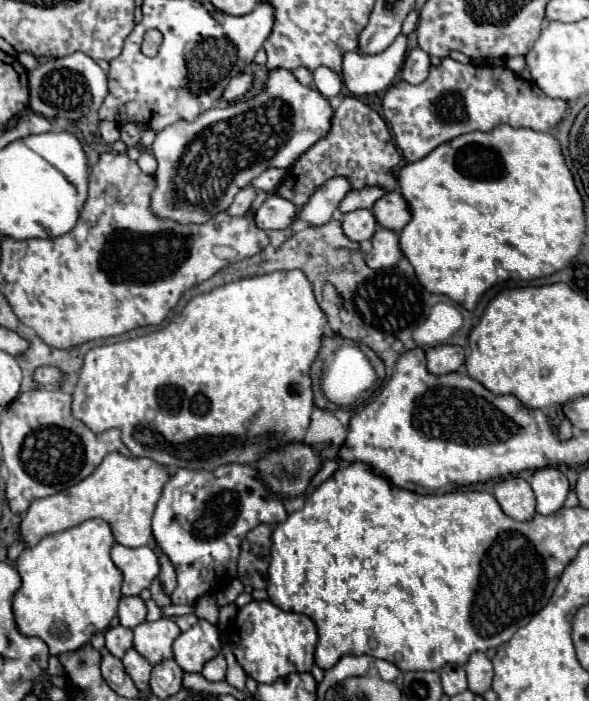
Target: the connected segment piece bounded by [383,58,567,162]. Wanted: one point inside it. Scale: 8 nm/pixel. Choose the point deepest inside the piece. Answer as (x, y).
(450, 103)

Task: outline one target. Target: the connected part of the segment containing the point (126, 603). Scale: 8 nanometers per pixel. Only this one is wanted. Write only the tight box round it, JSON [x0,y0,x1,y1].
[119,596,147,628]

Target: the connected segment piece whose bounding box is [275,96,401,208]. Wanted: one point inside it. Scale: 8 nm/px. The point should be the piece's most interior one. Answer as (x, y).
(359, 147)

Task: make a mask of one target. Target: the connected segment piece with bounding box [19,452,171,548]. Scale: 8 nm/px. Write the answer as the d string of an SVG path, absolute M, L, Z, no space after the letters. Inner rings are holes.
M115 452L107 454L99 468L79 484L71 486L65 492L33 500L27 514L21 520L19 540L31 548L49 534L67 530L71 526L79 526L89 518L101 518L111 526L115 542L131 548L145 546L153 538L149 524L169 476L171 474L161 464L149 458L131 460Z

